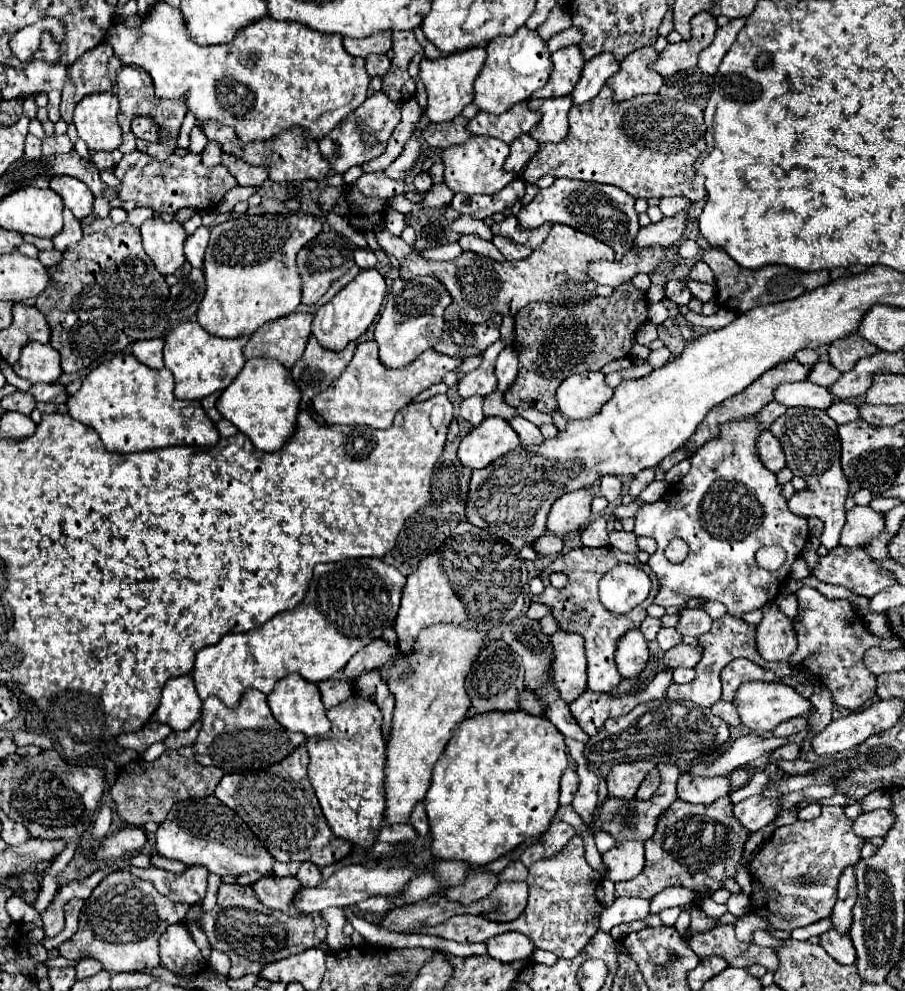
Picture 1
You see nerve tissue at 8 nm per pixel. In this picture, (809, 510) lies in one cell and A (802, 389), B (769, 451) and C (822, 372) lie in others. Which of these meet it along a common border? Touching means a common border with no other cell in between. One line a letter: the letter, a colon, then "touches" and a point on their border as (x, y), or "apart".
A: touches (807, 407)
B: touches (780, 444)
C: apart

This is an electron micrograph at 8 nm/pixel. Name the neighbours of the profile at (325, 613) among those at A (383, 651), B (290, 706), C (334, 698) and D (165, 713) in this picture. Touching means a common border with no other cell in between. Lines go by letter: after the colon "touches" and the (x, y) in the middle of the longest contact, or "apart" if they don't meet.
A: touches (360, 650)
B: touches (290, 674)
C: touches (325, 679)
D: touches (195, 688)

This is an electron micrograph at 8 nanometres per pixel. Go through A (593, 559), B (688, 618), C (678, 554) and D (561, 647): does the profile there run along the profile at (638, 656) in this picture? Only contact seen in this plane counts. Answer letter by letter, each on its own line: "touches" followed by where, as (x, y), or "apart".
A: touches (615, 649)
B: apart
C: apart
D: apart

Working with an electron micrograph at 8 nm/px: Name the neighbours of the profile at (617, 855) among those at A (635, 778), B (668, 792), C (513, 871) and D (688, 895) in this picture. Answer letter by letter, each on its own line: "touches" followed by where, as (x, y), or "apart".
A: apart
B: touches (630, 840)
C: apart
D: apart

